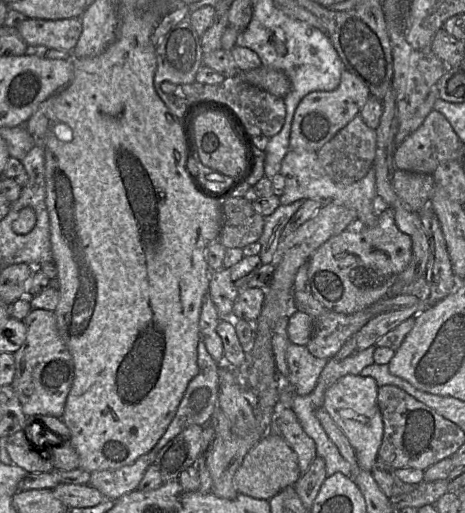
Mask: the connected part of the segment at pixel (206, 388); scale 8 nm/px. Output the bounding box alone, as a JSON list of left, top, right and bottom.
[150,338,219,458]

